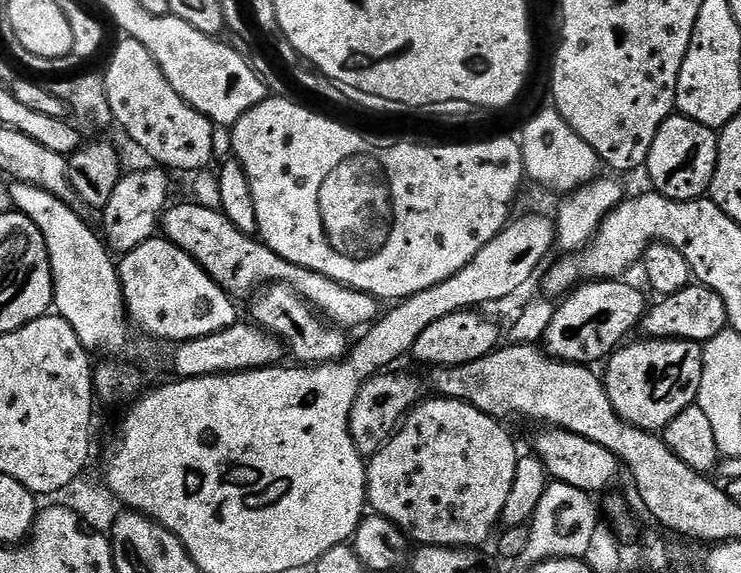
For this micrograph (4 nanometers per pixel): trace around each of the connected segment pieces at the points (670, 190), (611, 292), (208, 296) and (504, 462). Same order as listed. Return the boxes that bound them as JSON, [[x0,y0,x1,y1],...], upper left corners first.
[[646,114,719,200],[542,279,646,366],[118,238,238,342],[367,399,516,549]]

